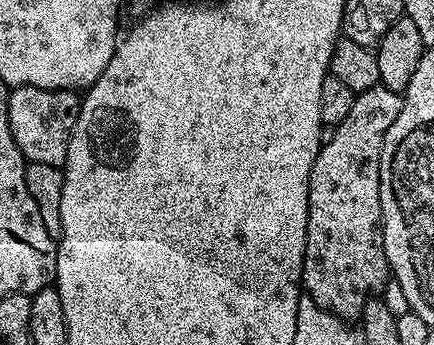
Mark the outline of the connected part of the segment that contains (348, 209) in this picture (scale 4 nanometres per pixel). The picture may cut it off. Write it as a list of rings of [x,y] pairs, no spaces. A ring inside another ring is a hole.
[[[383,84],[357,94],[347,119],[335,126],[332,137],[322,144],[311,167],[301,283],[304,292],[315,304],[340,321],[356,322],[370,296],[380,294],[391,278],[381,233],[381,156],[387,131],[391,131],[391,123],[399,119],[401,99],[402,94],[391,91]]]

